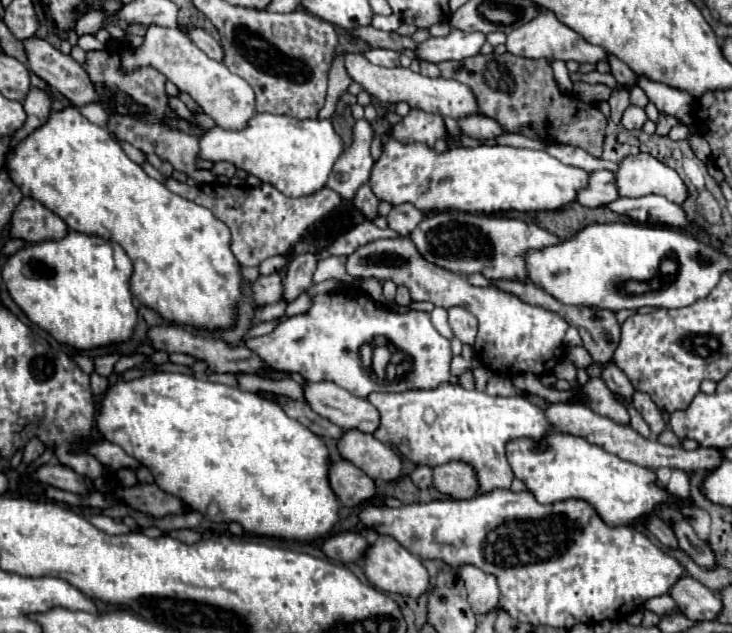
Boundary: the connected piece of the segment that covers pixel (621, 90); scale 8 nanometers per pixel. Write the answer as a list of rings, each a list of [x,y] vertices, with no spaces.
[[[625,85],[613,89],[611,99],[609,99],[609,105],[611,105],[611,121],[619,123],[623,111],[629,107],[629,89]]]

